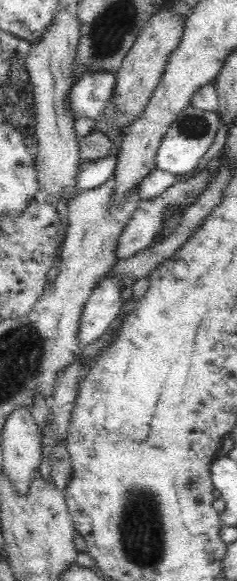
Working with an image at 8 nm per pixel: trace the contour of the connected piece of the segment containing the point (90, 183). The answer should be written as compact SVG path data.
M121 131L115 138L109 138L109 149L105 152L107 153L105 158L101 156L92 162L82 161L80 163L76 179L78 192L97 188L114 174L124 132Z

